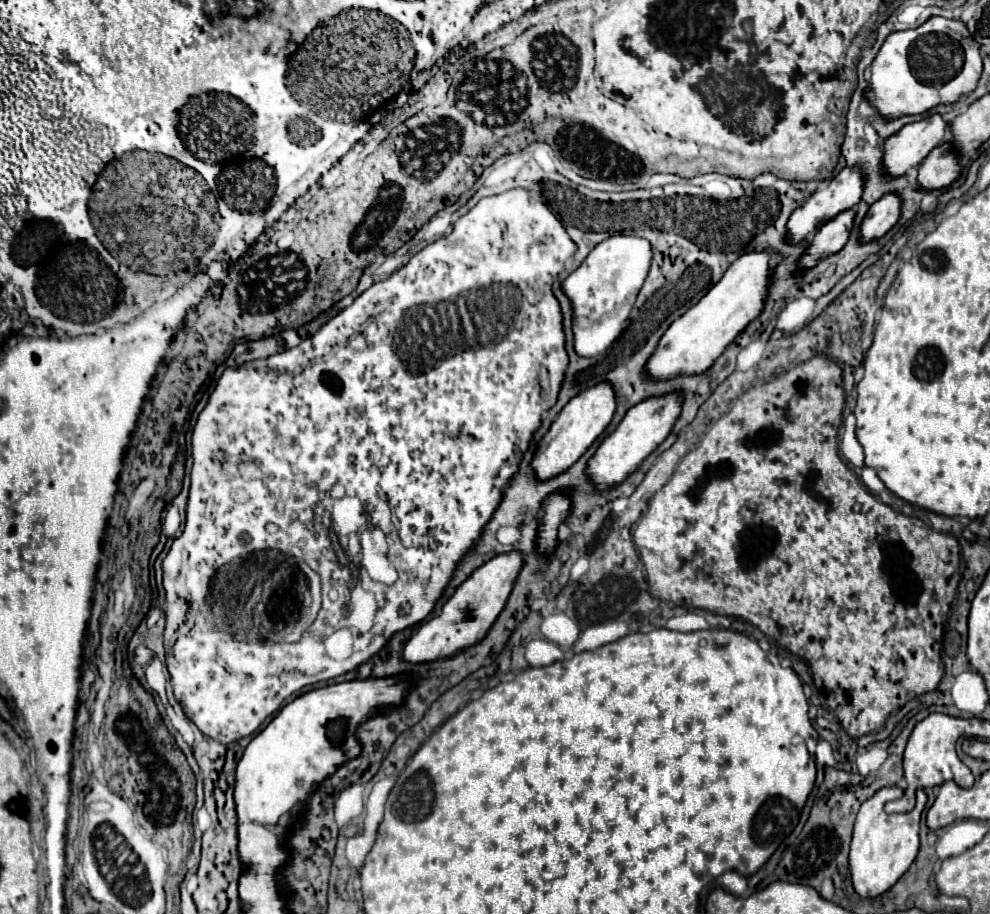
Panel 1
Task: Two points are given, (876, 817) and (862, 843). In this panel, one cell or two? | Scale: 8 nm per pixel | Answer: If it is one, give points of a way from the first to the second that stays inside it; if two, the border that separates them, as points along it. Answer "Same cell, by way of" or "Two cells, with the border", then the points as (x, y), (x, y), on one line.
Same cell, by way of (864, 827)

